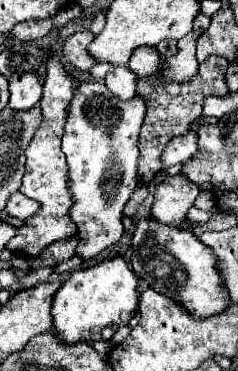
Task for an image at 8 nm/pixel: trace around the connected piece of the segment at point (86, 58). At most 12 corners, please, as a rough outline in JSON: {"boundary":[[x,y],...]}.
{"boundary":[[92,32],[64,40],[64,62],[88,72],[96,62],[88,54]]}

